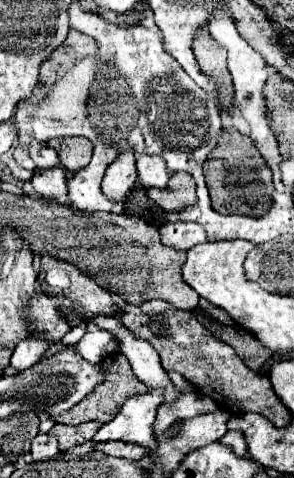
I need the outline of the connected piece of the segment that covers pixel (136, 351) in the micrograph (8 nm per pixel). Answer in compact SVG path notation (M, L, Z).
M95 316L93 324L99 330L107 330L117 338L119 350L121 354L125 354L129 358L129 364L133 368L133 372L137 374L137 378L141 382L145 382L147 388L151 386L167 386L167 402L179 398L179 394L175 394L175 386L173 382L167 378L167 372L163 370L159 356L155 354L153 346L141 338L137 338L131 330L127 330L121 320L117 316Z

